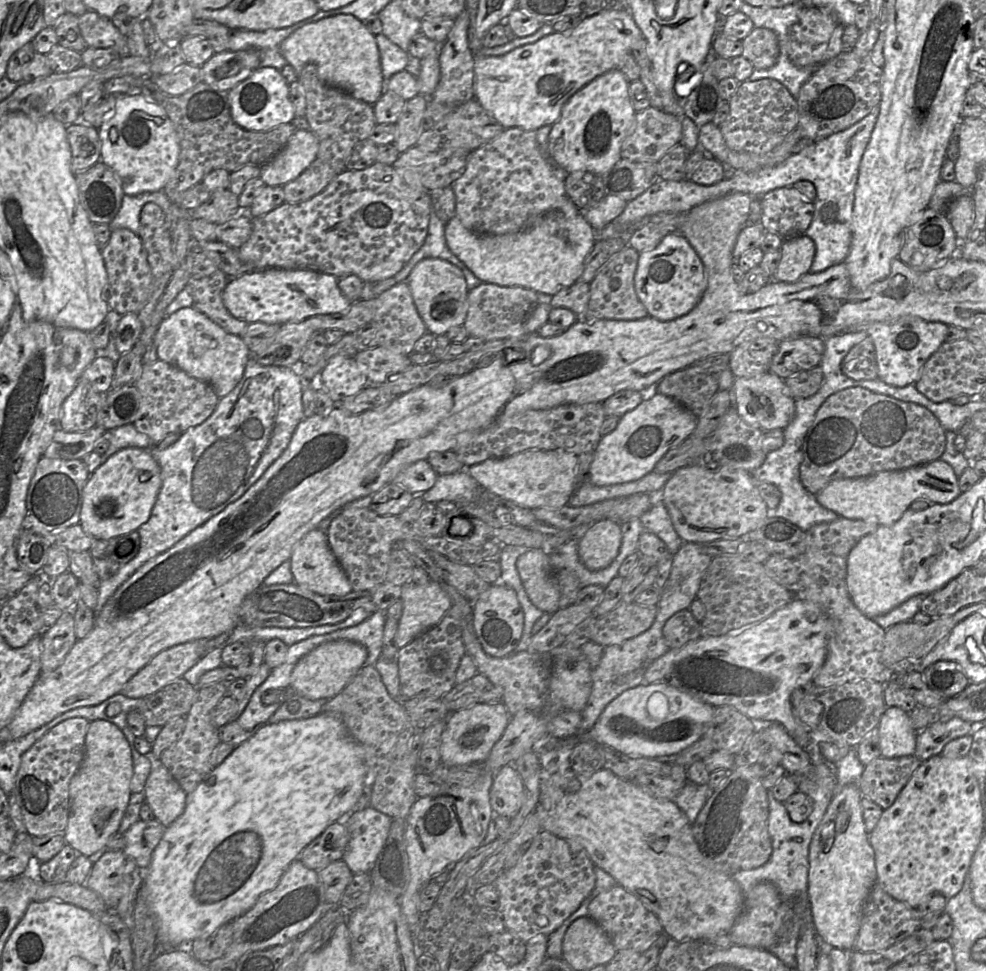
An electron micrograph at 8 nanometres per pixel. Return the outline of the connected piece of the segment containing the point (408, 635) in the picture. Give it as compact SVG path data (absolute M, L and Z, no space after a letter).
M410 580L402 586L400 600L403 610L396 634L399 649L436 626L452 606L449 594L435 581L420 585Z

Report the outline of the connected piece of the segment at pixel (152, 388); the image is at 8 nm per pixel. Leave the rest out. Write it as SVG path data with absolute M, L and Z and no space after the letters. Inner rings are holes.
M159 359L142 366L140 377L134 385L140 393L140 406L133 425L137 431L148 436L155 446L169 434L183 433L203 423L215 411L220 400L211 384L193 378Z

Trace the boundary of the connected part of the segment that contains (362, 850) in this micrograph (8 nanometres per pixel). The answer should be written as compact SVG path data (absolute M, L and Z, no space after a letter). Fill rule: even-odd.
M373 807L351 812L344 822L350 834L343 855L350 870L370 873L388 837L393 818Z

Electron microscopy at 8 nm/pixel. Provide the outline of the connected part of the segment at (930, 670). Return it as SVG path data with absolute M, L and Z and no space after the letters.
M937 661L922 671L924 681L932 690L948 699L961 693L970 681L952 661Z

